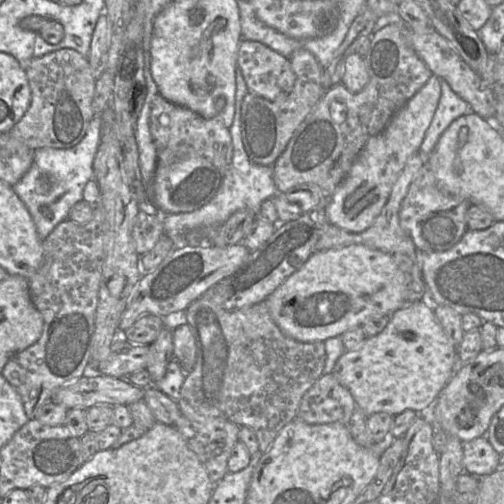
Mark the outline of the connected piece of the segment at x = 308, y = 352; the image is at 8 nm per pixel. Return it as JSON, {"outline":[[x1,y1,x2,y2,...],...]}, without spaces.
{"outline":[[199,297,184,312,196,344,196,362,186,375,177,405,189,421,216,417,247,426,255,433,259,451,266,452,281,429,297,417,304,393,323,375,326,351,323,341,300,342,286,336,273,321,266,300,241,308,226,310]]}

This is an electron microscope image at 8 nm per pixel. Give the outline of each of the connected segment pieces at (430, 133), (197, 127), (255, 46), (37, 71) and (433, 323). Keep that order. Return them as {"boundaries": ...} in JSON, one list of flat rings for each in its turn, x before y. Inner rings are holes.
{"boundaries":[[[440,79,440,84,440,100,419,150,423,158,431,154,442,133,454,120,462,115,474,113,469,109,470,105,456,94,445,80]],[[157,94,151,103,150,112,150,132,156,147,157,159,162,163,169,163,174,156,189,157,202,156,210,161,215,168,224,177,230,167,233,156,233,145,229,129,226,128,220,116,210,119,203,118,199,114,165,100,160,94]],[[242,39,237,65,248,92,275,100,281,93,293,89,295,74,289,59,260,42]],[[61,49,33,58,25,70,31,91,28,110,8,132,32,150,67,149,78,144,96,116,92,109,96,78,88,58,72,49]],[[419,300,393,312,382,332,366,338,355,350,345,351,332,373,349,390,357,408,366,416,380,412,396,416,406,410,413,410,418,414,429,411,457,367,458,347,452,345,431,308,423,300]]]}

